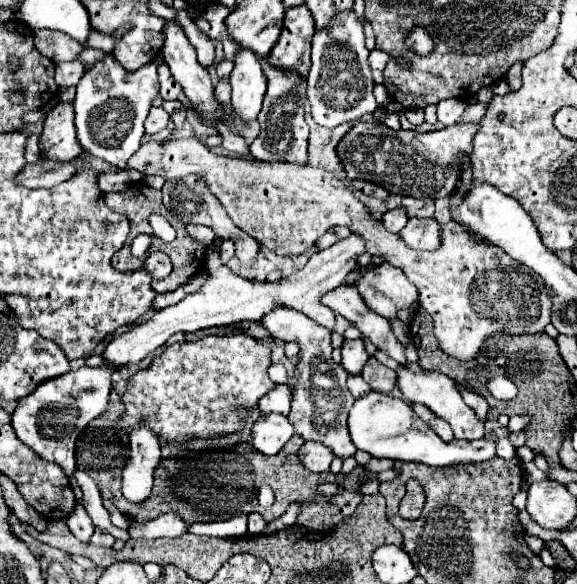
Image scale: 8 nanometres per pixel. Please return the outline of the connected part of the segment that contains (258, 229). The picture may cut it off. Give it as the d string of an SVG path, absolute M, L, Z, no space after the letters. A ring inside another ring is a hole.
M193 137L171 139L167 143L163 143L163 139L145 139L127 165L143 175L161 175L165 179L199 175L221 201L231 221L277 255L305 253L313 249L315 241L329 227L349 227L365 239L371 255L383 255L387 263L405 271L407 279L419 291L421 307L433 317L439 347L453 359L473 361L487 337L495 333L541 333L551 321L551 301L535 271L511 259L499 247L473 237L455 221L441 227L443 245L437 251L415 251L407 247L399 235L387 233L385 227L367 213L365 205L351 195L345 183L325 169L287 161L263 163L243 157L225 157L213 153Z

